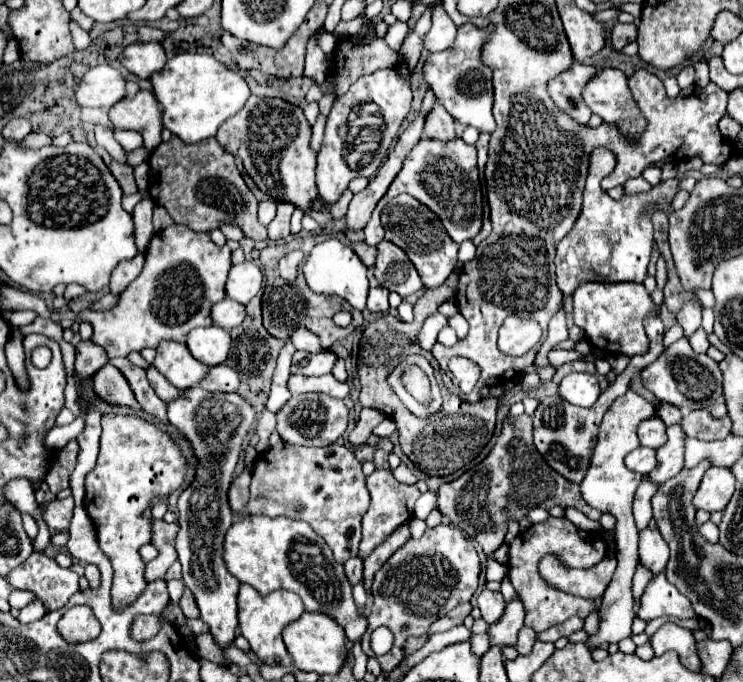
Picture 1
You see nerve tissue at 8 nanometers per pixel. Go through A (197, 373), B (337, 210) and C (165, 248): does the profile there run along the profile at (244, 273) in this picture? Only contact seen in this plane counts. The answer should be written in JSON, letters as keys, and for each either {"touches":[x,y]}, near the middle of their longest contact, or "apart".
{"A":"apart","B":"apart","C":{"touches":[226,280]}}

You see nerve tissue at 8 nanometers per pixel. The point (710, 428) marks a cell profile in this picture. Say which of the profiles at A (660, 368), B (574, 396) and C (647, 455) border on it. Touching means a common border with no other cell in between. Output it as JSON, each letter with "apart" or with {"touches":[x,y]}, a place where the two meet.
{"A":{"touches":[695,409]},"B":"apart","C":"apart"}

